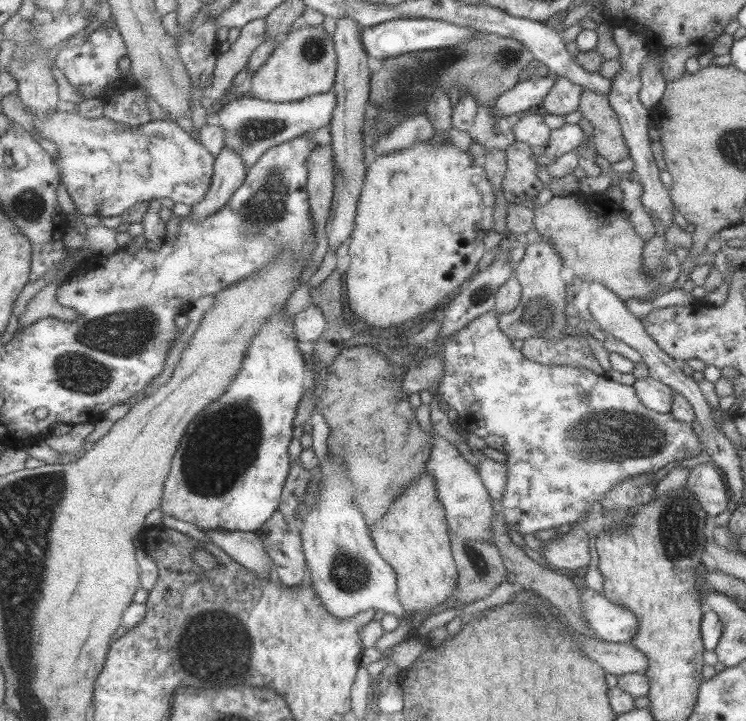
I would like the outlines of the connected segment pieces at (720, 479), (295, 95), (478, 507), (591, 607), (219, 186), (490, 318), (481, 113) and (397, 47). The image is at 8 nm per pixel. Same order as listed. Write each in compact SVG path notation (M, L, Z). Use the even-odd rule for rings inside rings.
M710 461L697 464L688 470L684 487L697 499L708 516L723 512L730 499L724 477Z
M302 24L297 30L295 29L291 34L287 34L286 39L280 42L272 57L252 74L249 92L253 97L260 98L261 100L295 102L315 94L330 92L336 83L337 71L338 54L336 53L334 37L331 37L327 30L323 29L322 25L311 27L307 24Z
M421 404L417 408L418 421L421 429L429 435L433 435L433 444L431 458L427 464L427 471L430 472L436 480L437 494L439 500L444 504L445 514L447 515L448 532L465 540L482 540L483 542L492 542L492 518L494 518L491 509L491 496L488 490L485 490L484 483L480 475L475 472L473 466L469 466L459 452L433 430L431 422L431 408L429 404Z
M586 588L578 591L583 618L586 620L588 627L594 632L596 638L607 642L629 642L630 638L637 632L637 619L634 618L633 613L624 606L613 604L602 593L593 589Z
M223 147L216 157L215 172L208 193L189 214L194 220L205 220L226 207L237 189L245 182L249 168L232 148Z
M492 310L480 314L471 320L465 327L461 328L453 336L452 340L444 345L445 351L445 374L437 386L437 394L442 404L447 409L455 410L458 430L473 433L483 439L486 447L499 450L505 454L506 466L506 487L501 503L502 518L515 532L531 534L537 530L557 528L561 525L573 525L581 518L581 514L588 510L592 504L599 503L604 497L605 491L613 488L616 484L640 474L655 472L669 462L681 461L684 458L695 458L702 450L697 436L692 432L689 423L676 419L669 411L660 413L641 404L635 394L634 388L630 385L620 384L610 380L607 376L597 376L587 368L575 368L575 366L543 366L524 358L520 352L511 346L510 339L497 325L497 313ZM580 394L586 394L586 399L581 399Z
M461 92L456 106L452 111L452 127L461 132L467 132L473 142L481 145L484 155L492 150L505 150L514 140L512 126L518 121L520 113L511 116L493 116L491 110L493 104L477 105L475 99Z
M399 18L377 24L377 26L365 27L361 33L361 40L369 56L384 60L422 50L455 46L455 44L466 41L476 32L477 30L468 26L457 26L450 22L433 20L432 18Z

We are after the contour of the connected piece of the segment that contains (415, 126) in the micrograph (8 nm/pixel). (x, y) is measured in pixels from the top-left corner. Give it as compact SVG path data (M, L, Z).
M419 112L406 116L399 126L381 135L370 149L371 159L377 159L384 154L399 152L411 148L418 142L427 142L436 132L433 121L427 112Z

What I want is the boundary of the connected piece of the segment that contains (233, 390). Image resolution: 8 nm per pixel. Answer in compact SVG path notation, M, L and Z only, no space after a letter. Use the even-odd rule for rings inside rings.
M285 309L269 319L261 333L252 339L241 373L219 400L212 402L196 417L185 433L165 483L160 504L162 514L196 525L201 530L223 528L230 531L257 532L281 504L283 489L293 460L289 446L293 442L297 407L308 389L309 366L295 337L295 318L287 320Z

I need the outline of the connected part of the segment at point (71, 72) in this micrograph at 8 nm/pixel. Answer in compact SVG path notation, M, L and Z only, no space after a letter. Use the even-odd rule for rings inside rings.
M117 23L97 26L90 30L89 37L81 45L63 47L56 51L57 67L64 73L71 86L87 99L101 96L113 82L125 76L121 70L121 59L128 56L128 46Z

